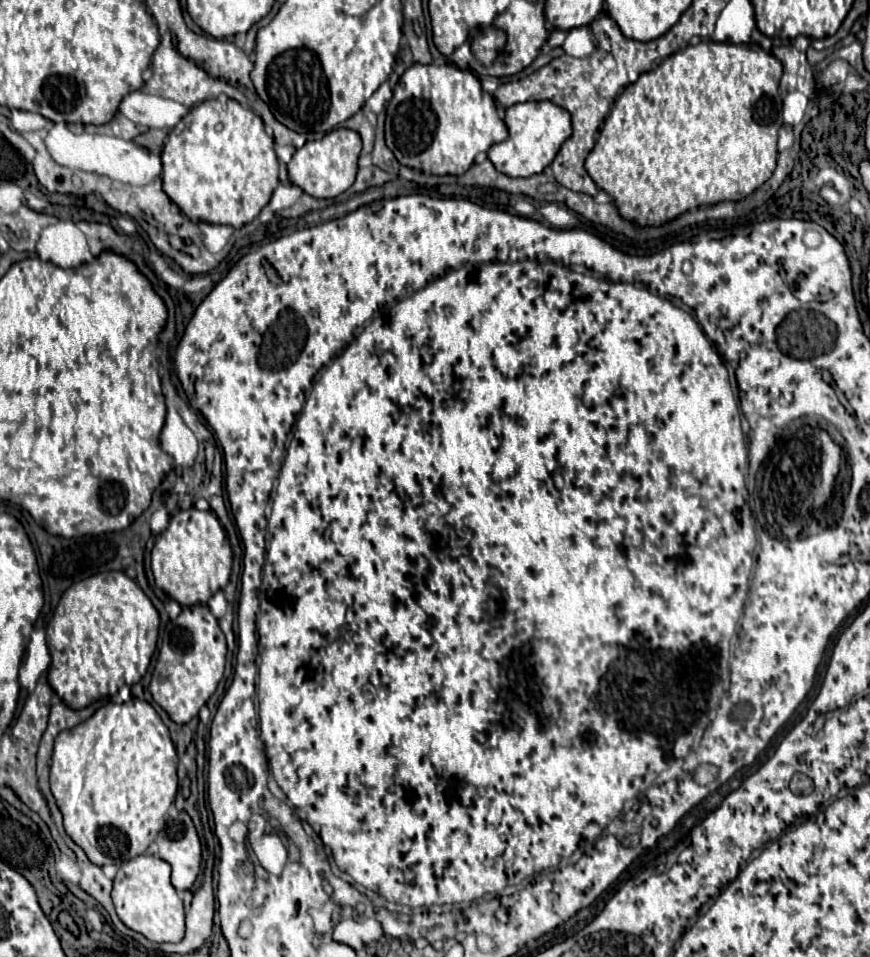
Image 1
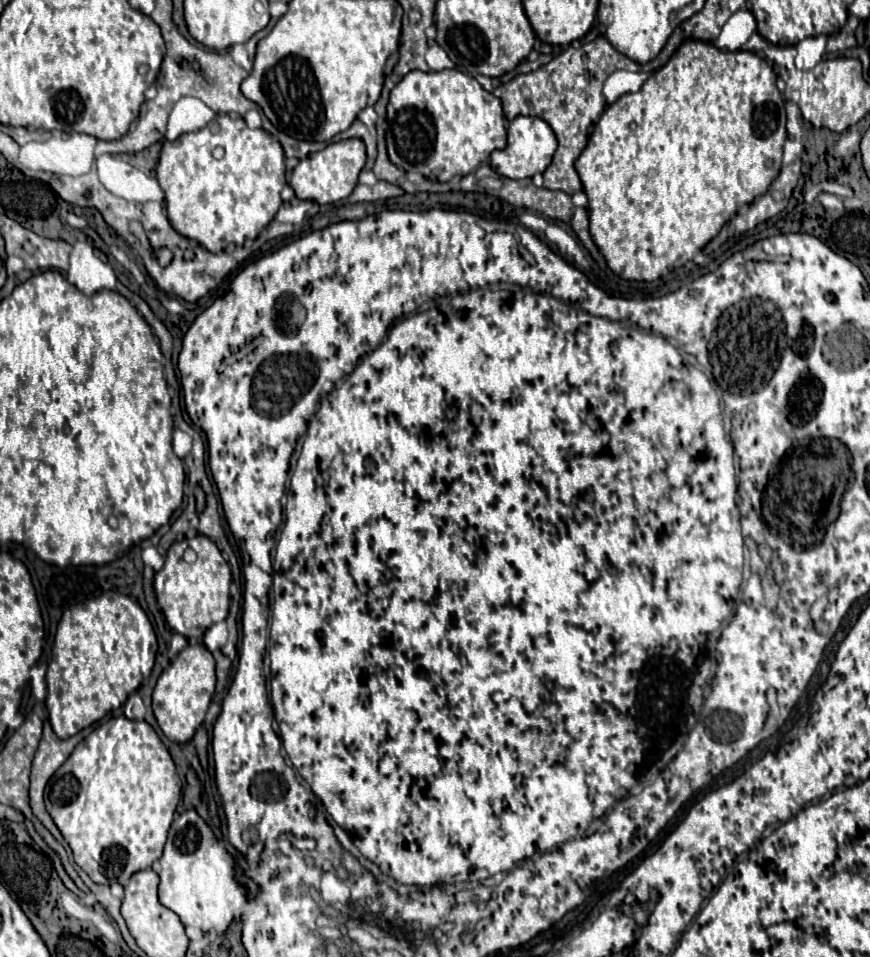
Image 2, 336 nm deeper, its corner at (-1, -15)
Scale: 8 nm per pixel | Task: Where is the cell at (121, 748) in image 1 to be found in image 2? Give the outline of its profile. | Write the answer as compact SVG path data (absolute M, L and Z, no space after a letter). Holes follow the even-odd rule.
M118 716L106 720L74 748L70 758L50 778L44 800L54 824L72 848L74 862L96 884L118 882L124 886L134 872L150 868L152 862L162 856L180 794L182 782L176 774L176 766L154 728L144 720Z

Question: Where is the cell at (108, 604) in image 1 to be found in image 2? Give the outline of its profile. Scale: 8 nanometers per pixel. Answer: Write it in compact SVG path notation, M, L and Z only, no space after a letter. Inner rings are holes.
M108 590L102 596L76 604L62 614L58 624L54 648L52 648L52 662L48 666L48 694L46 694L46 708L52 730L60 738L74 736L82 728L102 720L106 714L123 706L130 692L140 688L142 676L144 680L150 675L158 650L154 628L146 616L146 612L136 604L132 598Z

